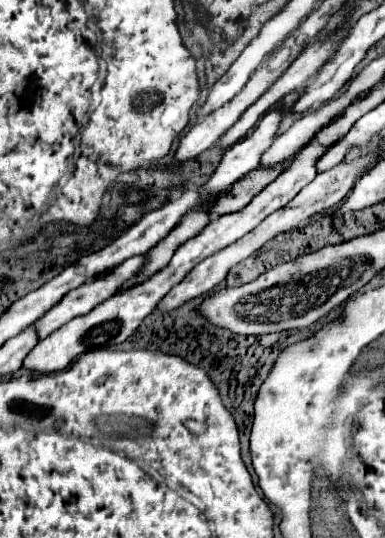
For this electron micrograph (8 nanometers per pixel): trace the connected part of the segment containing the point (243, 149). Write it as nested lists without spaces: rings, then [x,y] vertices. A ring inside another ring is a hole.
[[[282,107],[270,109],[244,139],[234,143],[224,153],[218,169],[214,171],[210,181],[204,187],[200,187],[200,191],[206,195],[226,191],[242,175],[256,169],[260,165],[260,155],[264,151],[268,151],[268,147],[272,147],[272,143],[276,139],[278,127],[282,123],[282,113],[284,113]]]

